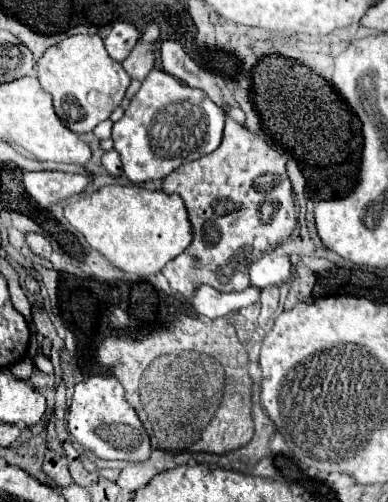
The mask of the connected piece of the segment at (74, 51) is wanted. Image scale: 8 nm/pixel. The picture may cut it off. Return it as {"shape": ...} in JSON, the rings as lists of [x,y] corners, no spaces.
{"shape":[[[85,34],[69,36],[63,42],[47,48],[37,62],[37,78],[41,88],[51,94],[57,118],[75,134],[87,134],[99,122],[107,120],[123,100],[131,82],[123,66],[109,58],[103,40],[99,36]]]}

